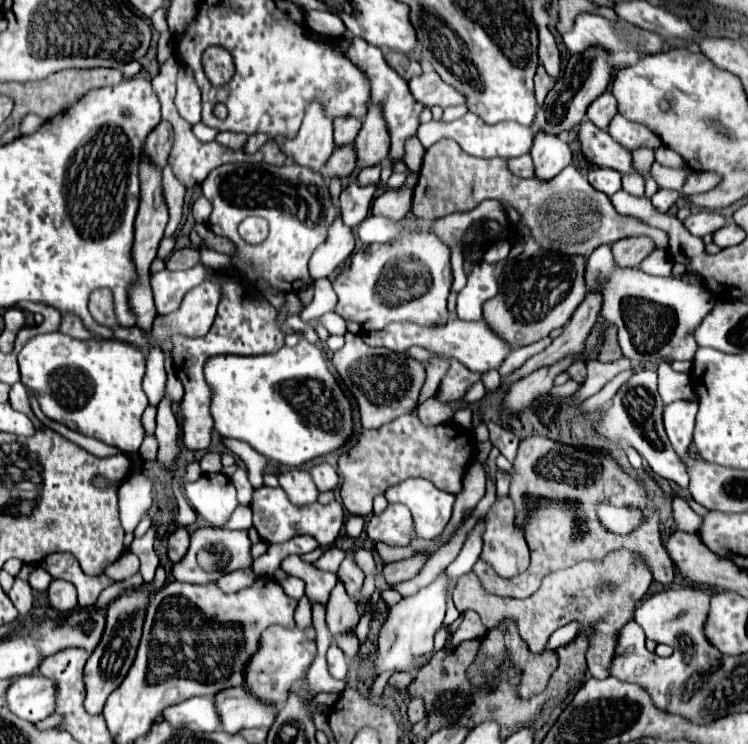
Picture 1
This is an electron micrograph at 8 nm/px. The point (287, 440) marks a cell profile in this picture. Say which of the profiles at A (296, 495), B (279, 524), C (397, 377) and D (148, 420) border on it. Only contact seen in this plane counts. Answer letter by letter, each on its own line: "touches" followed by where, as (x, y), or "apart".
A: touches (291, 468)
B: apart
C: touches (340, 382)
D: apart

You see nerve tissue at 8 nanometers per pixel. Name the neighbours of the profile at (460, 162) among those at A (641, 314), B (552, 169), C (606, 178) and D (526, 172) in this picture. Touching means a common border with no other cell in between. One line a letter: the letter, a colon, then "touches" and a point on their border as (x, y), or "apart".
A: touches (598, 246)
B: touches (553, 176)
C: touches (596, 188)
D: touches (516, 175)

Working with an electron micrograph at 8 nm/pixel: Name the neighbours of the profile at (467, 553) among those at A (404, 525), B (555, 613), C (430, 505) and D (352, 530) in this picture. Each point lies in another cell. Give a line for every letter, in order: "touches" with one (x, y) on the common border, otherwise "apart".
A: apart
B: touches (462, 575)
C: apart
D: apart

